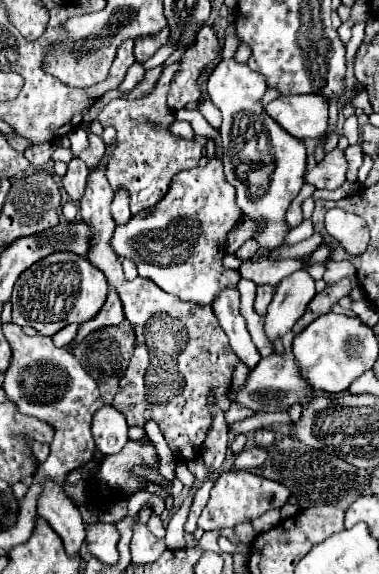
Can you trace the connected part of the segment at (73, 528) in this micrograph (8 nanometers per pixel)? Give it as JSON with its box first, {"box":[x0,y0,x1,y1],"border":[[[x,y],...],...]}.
{"box":[38,481,86,557],"border":[[[48,481],[44,485],[44,493],[38,499],[38,515],[48,521],[48,525],[58,533],[64,541],[70,557],[82,555],[82,545],[86,539],[84,519],[72,499],[62,491],[62,487]]]}

